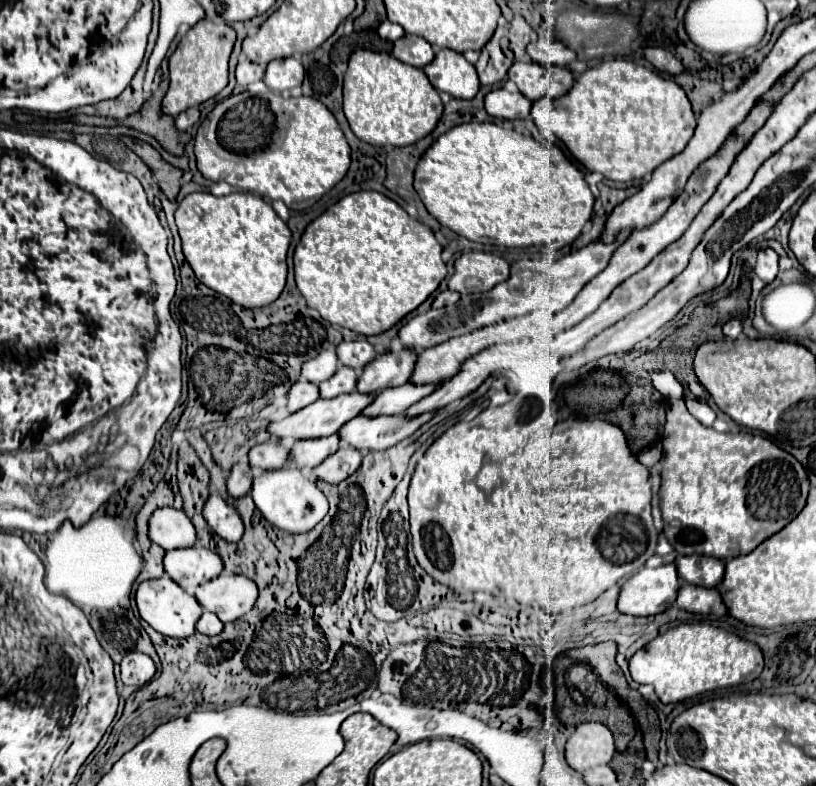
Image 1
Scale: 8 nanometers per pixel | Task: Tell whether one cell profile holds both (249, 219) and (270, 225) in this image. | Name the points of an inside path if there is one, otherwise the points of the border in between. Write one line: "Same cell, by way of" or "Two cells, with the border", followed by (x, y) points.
Same cell, by way of (261, 228)

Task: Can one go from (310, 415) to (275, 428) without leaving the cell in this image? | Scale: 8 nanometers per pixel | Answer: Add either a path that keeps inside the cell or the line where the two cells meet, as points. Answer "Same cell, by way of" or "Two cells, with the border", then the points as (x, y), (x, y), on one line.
Same cell, by way of (292, 422)

